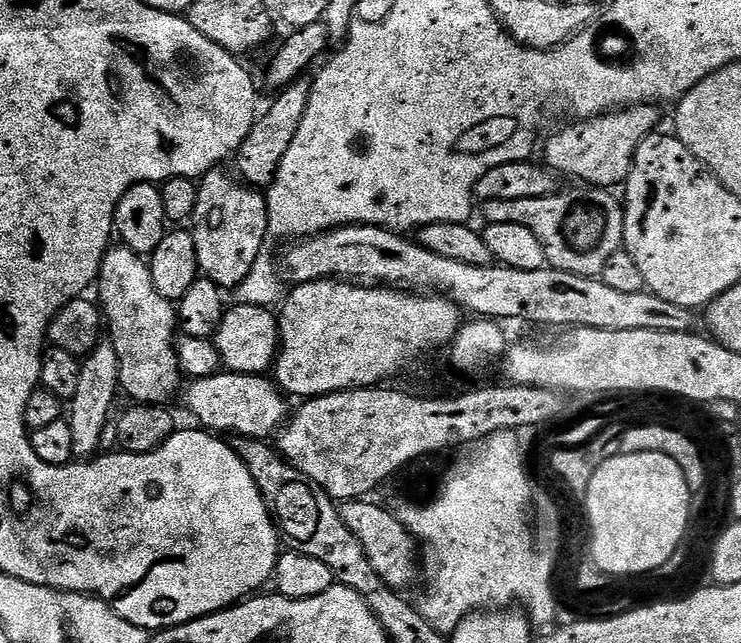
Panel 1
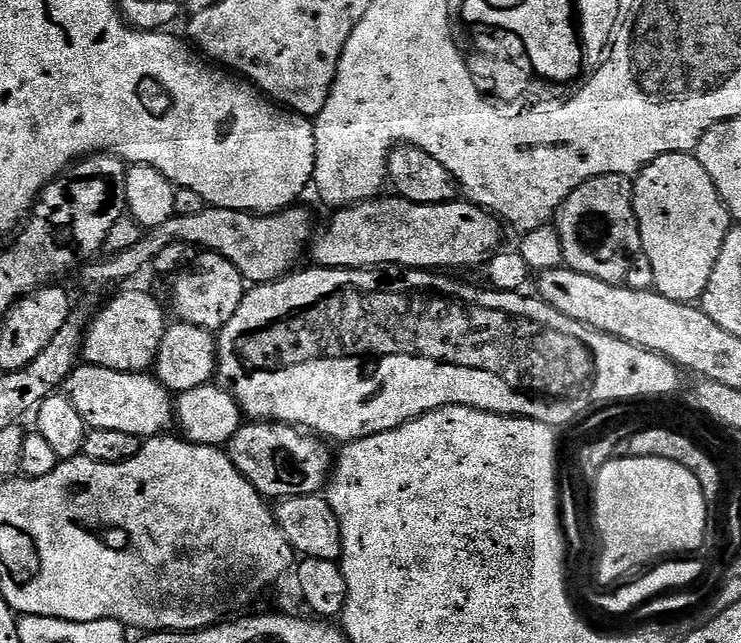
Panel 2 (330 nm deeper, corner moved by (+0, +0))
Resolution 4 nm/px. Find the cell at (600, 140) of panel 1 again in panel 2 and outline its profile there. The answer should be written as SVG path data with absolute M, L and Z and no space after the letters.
M381 194L371 200L364 200L361 204L349 204L333 211L332 214L333 216L321 228L319 225L315 229L310 241L311 263L321 268L383 268L385 266L411 268L413 270L452 270L448 268L476 268L478 266L480 268L488 263L489 257L496 255L502 248L502 244L500 244L501 221L493 216L491 212L487 212L485 208L480 208L478 205L473 204L467 198L457 198L445 204L419 204L418 202L410 202L406 198L395 194Z

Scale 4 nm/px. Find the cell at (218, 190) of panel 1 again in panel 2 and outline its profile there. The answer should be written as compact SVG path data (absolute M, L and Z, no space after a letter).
M204 250L197 256L200 257L193 262L192 268L185 267L175 277L172 308L176 311L175 319L179 323L198 326L216 334L226 326L226 322L230 322L230 318L234 318L234 310L238 310L246 291L246 281L238 266L222 258L222 254Z

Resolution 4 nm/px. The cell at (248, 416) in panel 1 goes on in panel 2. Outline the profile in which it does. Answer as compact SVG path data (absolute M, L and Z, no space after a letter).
M84 362L72 371L62 392L89 429L122 430L122 434L151 438L167 433L174 424L173 393L148 372L115 372Z

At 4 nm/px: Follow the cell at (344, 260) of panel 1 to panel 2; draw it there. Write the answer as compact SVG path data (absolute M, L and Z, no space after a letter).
M206 206L198 214L174 215L162 222L162 226L147 229L134 246L129 246L113 256L105 255L103 258L89 260L79 269L78 277L80 276L81 282L88 288L108 288L111 284L124 286L127 285L124 284L127 280L134 279L139 272L150 268L158 258L158 253L166 250L166 246L183 244L189 249L222 254L222 258L238 266L249 285L270 284L281 276L289 275L297 267L296 259L303 252L305 255L306 245L314 235L312 216L300 207L293 206L271 214L253 214Z

